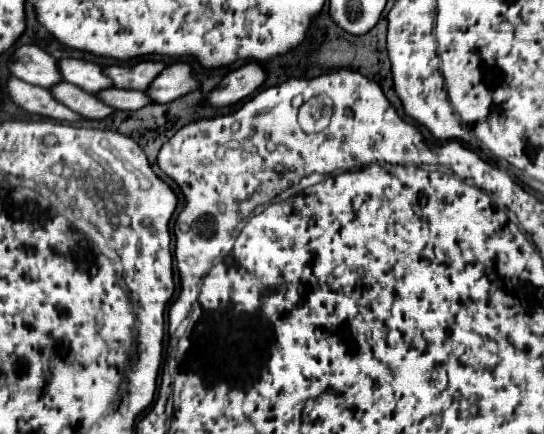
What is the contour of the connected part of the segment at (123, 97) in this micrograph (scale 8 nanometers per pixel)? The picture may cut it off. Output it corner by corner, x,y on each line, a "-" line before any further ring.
104,88
102,92
96,92
96,96
106,102
106,106
116,110
140,110
142,106
150,104
152,100
146,96
146,92
138,90
118,90
118,88

